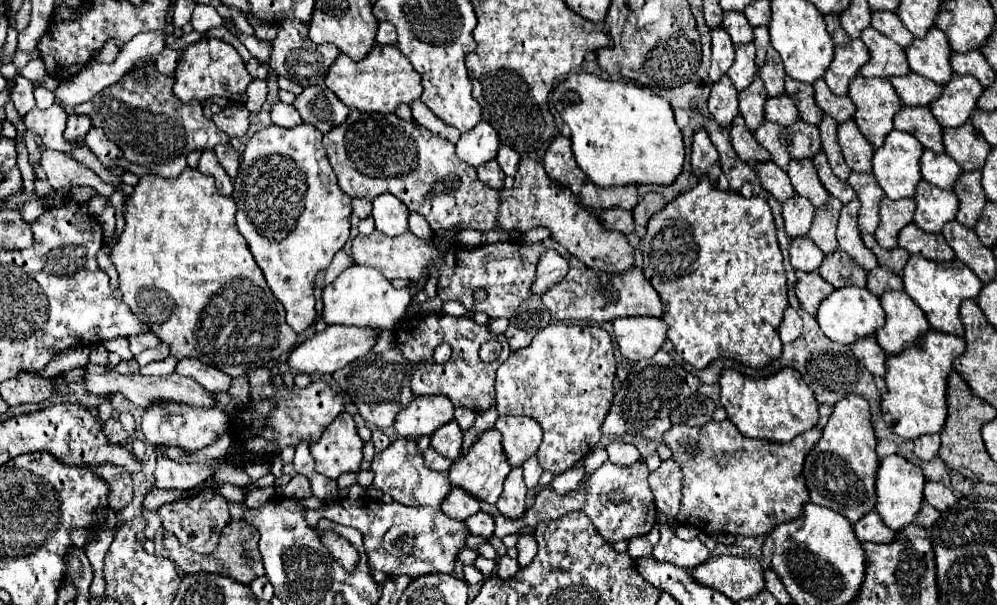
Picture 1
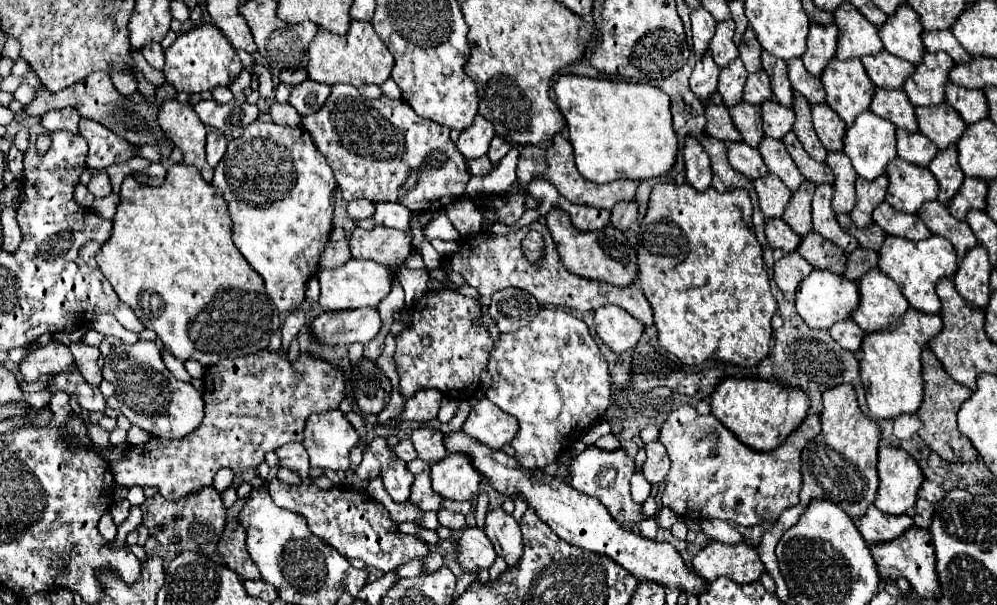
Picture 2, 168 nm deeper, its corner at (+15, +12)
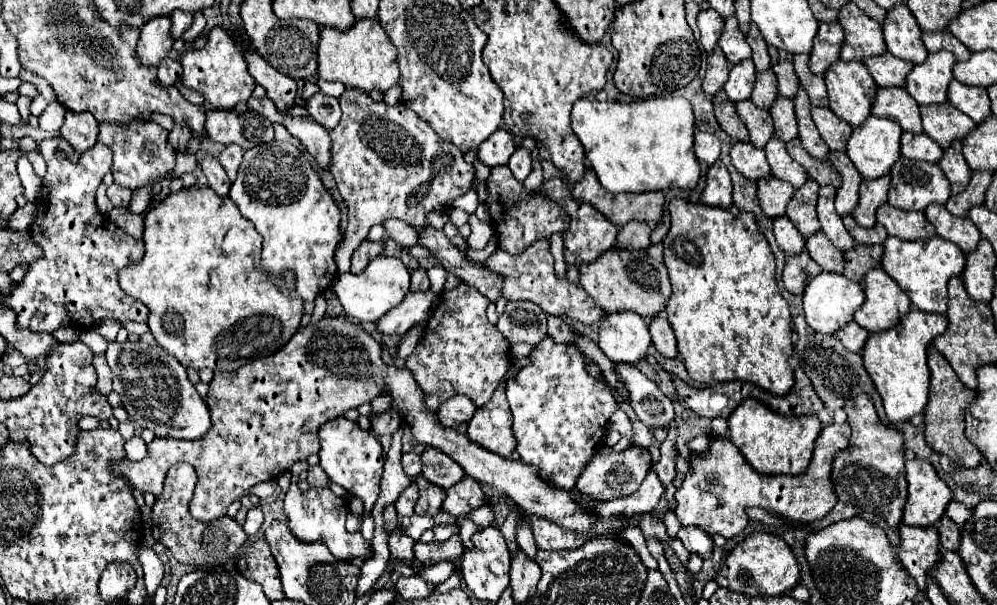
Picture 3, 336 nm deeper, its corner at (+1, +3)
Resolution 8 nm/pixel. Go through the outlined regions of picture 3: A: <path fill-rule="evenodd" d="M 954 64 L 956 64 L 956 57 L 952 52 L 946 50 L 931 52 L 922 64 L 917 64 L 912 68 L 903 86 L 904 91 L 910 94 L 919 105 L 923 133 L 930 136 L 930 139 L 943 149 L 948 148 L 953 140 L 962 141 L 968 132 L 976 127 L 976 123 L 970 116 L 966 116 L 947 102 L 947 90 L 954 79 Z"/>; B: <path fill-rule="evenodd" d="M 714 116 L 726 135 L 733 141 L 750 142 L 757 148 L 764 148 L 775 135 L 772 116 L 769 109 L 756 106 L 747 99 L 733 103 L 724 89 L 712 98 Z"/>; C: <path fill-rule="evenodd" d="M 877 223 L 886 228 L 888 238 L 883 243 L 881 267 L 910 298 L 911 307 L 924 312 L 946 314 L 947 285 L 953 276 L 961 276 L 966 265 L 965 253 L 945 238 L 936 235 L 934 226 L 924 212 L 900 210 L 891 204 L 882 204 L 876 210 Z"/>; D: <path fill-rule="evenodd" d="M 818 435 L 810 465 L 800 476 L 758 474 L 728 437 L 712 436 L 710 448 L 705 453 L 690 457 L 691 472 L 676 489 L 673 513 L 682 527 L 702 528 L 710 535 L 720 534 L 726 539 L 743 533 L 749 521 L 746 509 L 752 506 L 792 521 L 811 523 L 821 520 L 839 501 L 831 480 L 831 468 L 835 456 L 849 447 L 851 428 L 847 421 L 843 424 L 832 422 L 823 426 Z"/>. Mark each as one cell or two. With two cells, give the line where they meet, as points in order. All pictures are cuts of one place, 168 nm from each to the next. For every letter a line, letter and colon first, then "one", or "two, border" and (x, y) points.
A: two, border (946, 102), (929, 103), (919, 106)
B: two, border (735, 103), (735, 112), (745, 125), (749, 140)
C: two, border (889, 235), (909, 240), (925, 239), (935, 235)
D: one

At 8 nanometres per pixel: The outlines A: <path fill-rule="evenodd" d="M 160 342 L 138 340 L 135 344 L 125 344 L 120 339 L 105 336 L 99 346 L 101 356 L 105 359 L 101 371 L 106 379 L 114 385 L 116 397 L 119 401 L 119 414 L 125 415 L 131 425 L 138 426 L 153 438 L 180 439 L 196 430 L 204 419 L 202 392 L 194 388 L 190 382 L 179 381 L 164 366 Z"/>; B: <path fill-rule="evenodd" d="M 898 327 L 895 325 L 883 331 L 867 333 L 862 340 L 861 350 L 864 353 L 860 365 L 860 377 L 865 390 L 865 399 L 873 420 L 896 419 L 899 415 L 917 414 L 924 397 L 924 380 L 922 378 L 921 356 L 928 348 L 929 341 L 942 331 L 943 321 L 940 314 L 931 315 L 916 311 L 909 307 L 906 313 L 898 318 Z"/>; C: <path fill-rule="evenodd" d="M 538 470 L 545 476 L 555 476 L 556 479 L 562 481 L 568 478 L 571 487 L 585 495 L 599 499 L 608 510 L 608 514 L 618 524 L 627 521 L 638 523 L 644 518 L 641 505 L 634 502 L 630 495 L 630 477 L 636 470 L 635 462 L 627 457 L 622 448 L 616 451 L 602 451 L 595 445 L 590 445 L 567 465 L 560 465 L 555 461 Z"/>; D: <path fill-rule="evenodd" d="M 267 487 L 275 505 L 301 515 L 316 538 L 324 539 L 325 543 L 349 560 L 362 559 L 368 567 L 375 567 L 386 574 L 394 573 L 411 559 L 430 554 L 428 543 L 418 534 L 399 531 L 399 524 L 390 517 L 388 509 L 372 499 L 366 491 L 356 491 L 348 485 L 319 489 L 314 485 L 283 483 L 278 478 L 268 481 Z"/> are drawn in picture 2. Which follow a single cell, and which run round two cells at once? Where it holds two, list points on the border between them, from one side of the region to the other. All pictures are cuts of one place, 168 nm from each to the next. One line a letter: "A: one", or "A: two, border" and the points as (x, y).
A: one
B: one
C: one
D: one

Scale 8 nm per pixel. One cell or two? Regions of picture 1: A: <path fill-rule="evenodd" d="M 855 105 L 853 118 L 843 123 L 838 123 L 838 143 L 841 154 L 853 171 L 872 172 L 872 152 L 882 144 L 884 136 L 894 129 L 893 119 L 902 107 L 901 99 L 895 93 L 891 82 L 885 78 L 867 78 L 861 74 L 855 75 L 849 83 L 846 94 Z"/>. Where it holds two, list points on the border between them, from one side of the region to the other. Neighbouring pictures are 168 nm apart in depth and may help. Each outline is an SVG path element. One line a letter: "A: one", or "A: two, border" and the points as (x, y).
A: two, border (853, 118), (858, 130), (874, 147)

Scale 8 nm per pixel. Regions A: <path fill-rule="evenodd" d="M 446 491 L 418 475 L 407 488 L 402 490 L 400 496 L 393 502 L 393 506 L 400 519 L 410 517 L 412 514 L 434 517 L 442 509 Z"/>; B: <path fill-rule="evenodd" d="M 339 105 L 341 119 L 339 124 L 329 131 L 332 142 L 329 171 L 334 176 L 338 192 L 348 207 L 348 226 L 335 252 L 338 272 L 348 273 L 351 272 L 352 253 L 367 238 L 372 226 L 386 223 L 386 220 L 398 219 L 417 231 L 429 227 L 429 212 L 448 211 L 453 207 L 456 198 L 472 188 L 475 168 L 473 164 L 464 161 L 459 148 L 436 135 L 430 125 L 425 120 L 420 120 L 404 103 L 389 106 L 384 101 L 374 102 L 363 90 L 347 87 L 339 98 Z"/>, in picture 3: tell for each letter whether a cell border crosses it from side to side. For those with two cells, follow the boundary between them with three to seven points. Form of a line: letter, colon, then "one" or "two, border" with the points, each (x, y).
A: two, border (414, 480), (417, 486), (417, 499), (413, 506), (415, 513)
B: one

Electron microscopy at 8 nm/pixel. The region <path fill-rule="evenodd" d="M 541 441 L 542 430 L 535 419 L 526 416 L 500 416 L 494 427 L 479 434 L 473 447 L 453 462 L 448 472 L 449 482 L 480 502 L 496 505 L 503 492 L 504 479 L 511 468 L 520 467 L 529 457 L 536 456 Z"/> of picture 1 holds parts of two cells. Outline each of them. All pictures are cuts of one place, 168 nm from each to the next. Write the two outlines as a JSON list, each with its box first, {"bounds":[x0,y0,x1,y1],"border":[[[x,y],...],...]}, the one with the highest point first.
[{"bounds":[494,416,542,468],"border":[[[500,416],[495,422],[494,429],[499,431],[501,446],[507,462],[512,468],[522,466],[529,457],[536,456],[542,441],[542,430],[535,419],[526,416]]]},{"bounds":[448,427,511,505],"border":[[[492,427],[479,434],[473,447],[470,447],[470,450],[464,456],[460,456],[453,462],[448,472],[448,479],[452,486],[467,491],[472,498],[480,502],[485,501],[489,505],[496,505],[503,492],[504,479],[511,472],[511,468],[501,446],[499,431]]]}]

